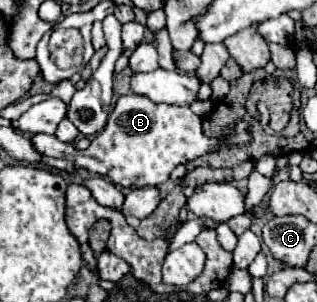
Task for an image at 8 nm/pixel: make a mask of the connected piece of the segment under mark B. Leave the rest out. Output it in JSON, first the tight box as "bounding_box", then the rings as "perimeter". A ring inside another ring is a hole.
{"bounding_box":[30,94,218,188],"perimeter":[[[138,94],[118,98],[112,114],[108,116],[104,132],[98,132],[86,150],[76,150],[74,144],[60,142],[56,136],[48,134],[34,134],[30,140],[36,152],[42,156],[76,162],[76,166],[100,176],[108,176],[112,182],[124,188],[158,186],[170,178],[170,172],[178,164],[192,162],[218,144],[218,140],[204,136],[202,118],[188,106],[156,104]]]}

